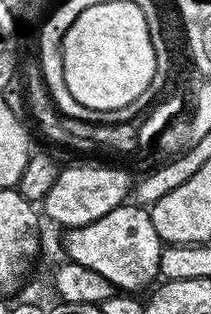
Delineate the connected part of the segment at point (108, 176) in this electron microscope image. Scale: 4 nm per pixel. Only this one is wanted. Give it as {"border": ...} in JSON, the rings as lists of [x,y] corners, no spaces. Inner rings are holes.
{"border":[[[104,162],[76,164],[73,168],[61,167],[58,182],[50,189],[50,194],[42,201],[42,212],[61,229],[80,228],[98,221],[104,214],[120,206],[129,199],[134,188],[134,179],[124,168],[107,168]]]}

